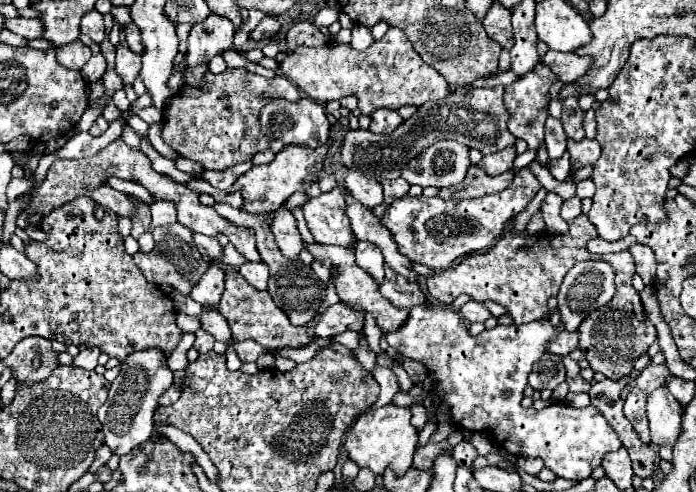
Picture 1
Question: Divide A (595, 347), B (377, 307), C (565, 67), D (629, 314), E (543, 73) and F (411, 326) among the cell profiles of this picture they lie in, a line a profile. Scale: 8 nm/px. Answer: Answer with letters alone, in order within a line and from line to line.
A D
B
C
E
F

